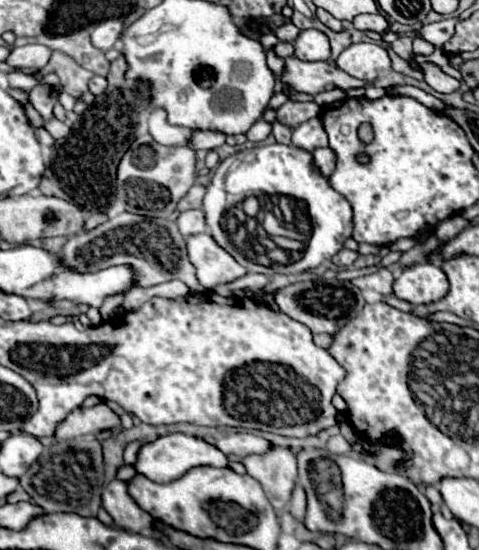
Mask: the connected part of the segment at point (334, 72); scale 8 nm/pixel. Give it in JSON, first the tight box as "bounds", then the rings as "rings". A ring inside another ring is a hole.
{"bounds":[279,56,365,94],"rings":[[[295,56],[285,60],[283,74],[279,76],[283,84],[287,84],[295,92],[305,92],[305,94],[319,94],[323,90],[331,88],[359,88],[365,86],[365,82],[351,78],[345,74],[341,68],[329,62],[303,62]]]}

